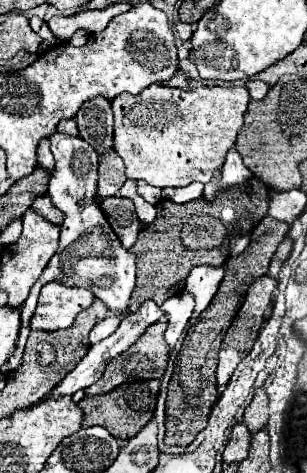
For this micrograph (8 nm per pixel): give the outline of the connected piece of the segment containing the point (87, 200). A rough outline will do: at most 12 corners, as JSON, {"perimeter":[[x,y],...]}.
{"perimeter":[[50,137],[58,251],[22,305],[30,329],[42,285],[88,287],[110,311],[93,345],[130,315],[136,255],[94,199],[98,153]]}

